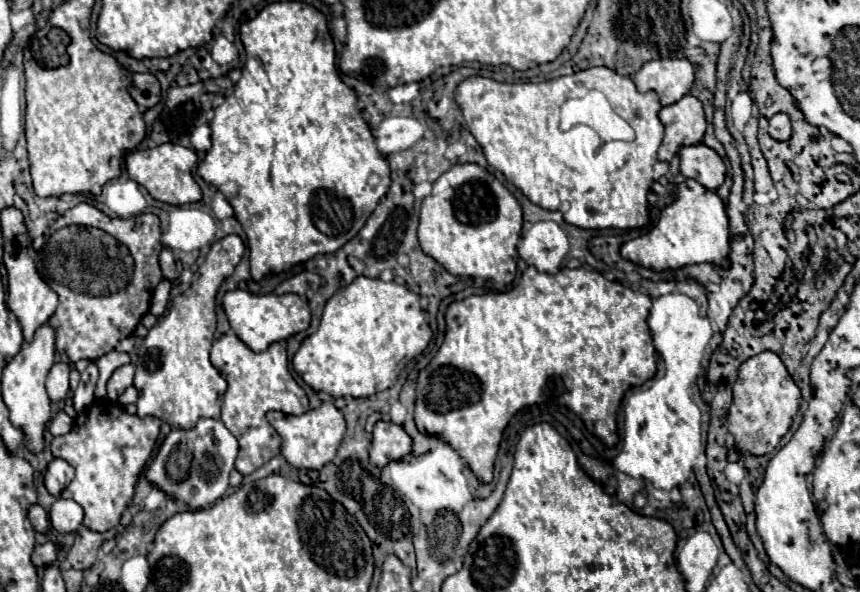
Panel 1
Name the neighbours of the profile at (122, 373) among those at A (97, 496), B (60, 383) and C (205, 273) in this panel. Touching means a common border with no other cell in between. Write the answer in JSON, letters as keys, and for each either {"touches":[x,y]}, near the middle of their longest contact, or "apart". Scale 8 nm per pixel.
{"A":{"touches":[111,400]},"B":"apart","C":{"touches":[134,373]}}

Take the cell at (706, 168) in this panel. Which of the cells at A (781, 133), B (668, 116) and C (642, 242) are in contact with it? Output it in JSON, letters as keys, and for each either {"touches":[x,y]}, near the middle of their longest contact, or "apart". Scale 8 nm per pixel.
{"A":"apart","B":{"touches":[688,145]},"C":{"touches":[699,183]}}

